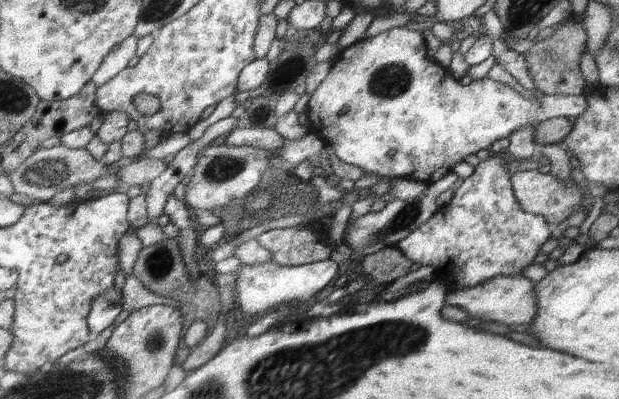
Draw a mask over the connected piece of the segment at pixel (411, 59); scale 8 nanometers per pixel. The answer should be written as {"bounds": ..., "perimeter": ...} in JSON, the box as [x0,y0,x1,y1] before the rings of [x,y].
{"bounds":[305,26,588,184],"perimeter":[[[405,26],[394,27],[387,31],[383,31],[376,36],[370,38],[363,38],[356,41],[351,46],[343,49],[336,60],[332,63],[331,70],[325,76],[325,79],[315,89],[312,97],[306,105],[305,113],[310,122],[310,134],[318,136],[323,142],[329,142],[333,146],[333,154],[343,162],[358,166],[368,172],[378,173],[384,178],[412,178],[413,180],[420,180],[426,184],[437,182],[439,179],[447,176],[455,168],[455,164],[463,162],[468,156],[476,155],[479,150],[488,149],[493,142],[500,138],[508,137],[514,130],[517,130],[525,123],[540,123],[544,120],[549,120],[555,117],[577,117],[587,110],[588,102],[585,93],[575,96],[549,96],[545,94],[542,98],[525,97],[522,93],[518,93],[507,83],[503,81],[493,80],[488,78],[481,78],[481,80],[473,80],[470,84],[463,85],[459,80],[450,75],[447,65],[445,63],[438,63],[427,56],[428,47],[426,45],[423,34],[419,31],[407,29]]]}

